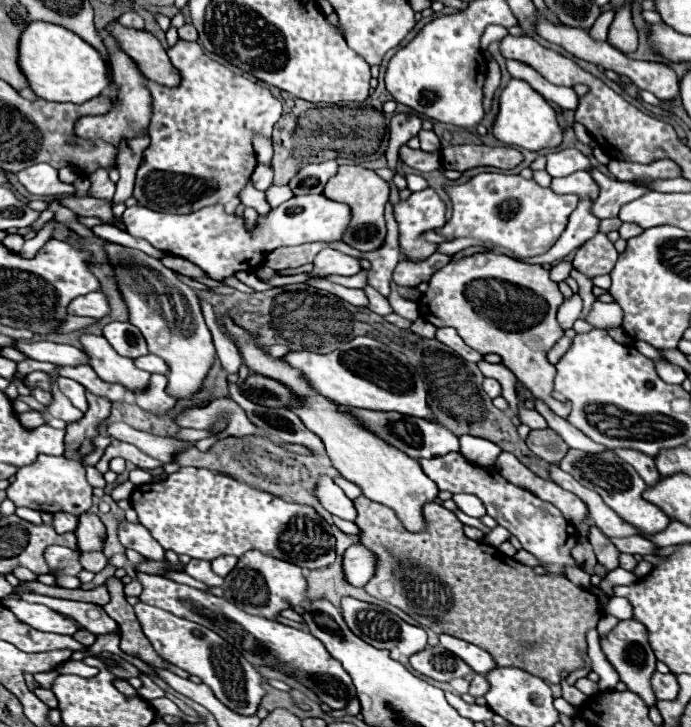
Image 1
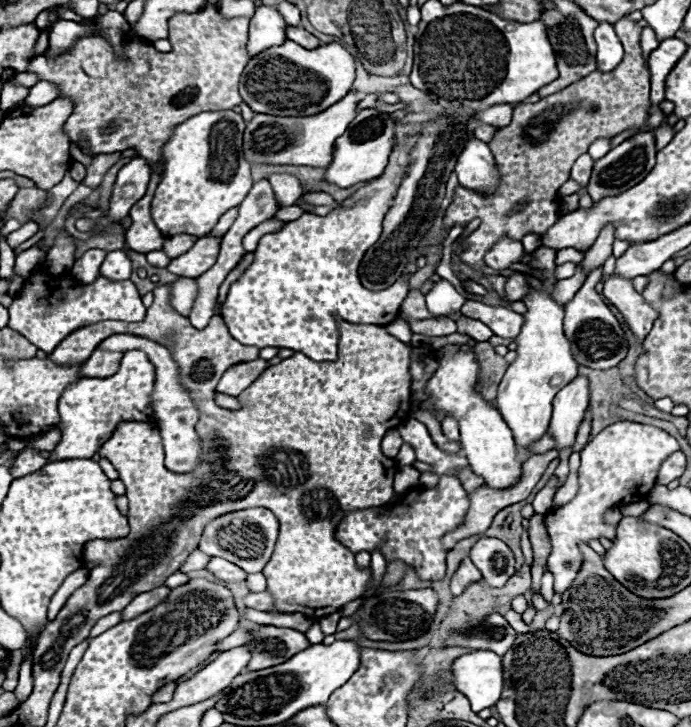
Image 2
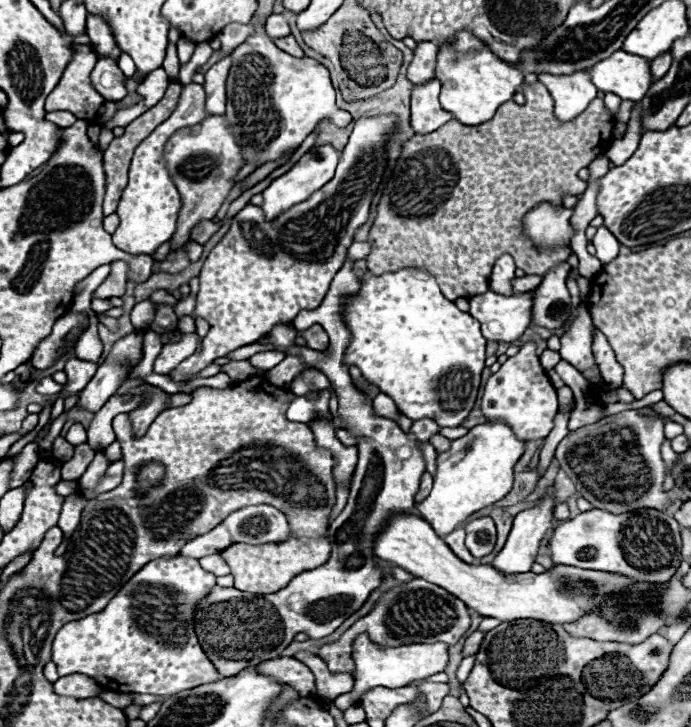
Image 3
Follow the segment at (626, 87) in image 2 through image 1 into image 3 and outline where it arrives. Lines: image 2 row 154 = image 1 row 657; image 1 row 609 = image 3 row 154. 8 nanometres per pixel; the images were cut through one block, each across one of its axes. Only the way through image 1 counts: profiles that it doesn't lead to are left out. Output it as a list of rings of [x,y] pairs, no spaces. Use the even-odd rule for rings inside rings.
[[[540,82],[526,86],[524,92],[526,104],[504,102],[494,118],[480,126],[462,126],[450,120],[432,134],[414,134],[402,142],[392,178],[384,184],[376,202],[366,240],[370,244],[366,268],[372,274],[394,272],[408,266],[424,268],[438,280],[442,294],[448,300],[456,300],[486,292],[488,274],[500,254],[510,254],[518,268],[536,276],[546,276],[552,266],[568,258],[568,246],[554,252],[536,250],[520,234],[520,222],[530,208],[544,200],[560,204],[566,194],[584,192],[586,182],[576,174],[598,158],[598,154],[604,154],[604,148],[612,142],[614,118],[606,112],[604,100],[596,98],[576,120],[560,124],[554,116],[554,102]]]

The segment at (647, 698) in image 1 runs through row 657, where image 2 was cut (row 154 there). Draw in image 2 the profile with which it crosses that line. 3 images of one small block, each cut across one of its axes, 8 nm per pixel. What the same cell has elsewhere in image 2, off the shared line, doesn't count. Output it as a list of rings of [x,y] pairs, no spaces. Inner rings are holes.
[[[638,132],[624,140],[622,144],[614,146],[606,156],[594,162],[592,178],[586,186],[586,192],[592,196],[594,202],[600,202],[604,196],[616,196],[624,190],[636,186],[652,168],[656,162],[656,140],[652,132]]]

